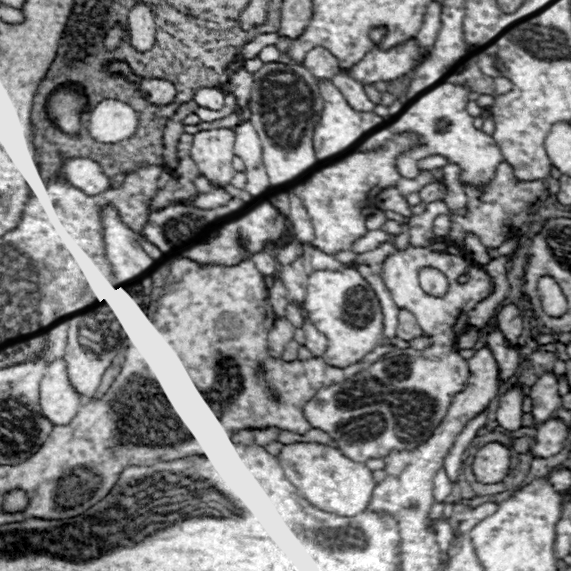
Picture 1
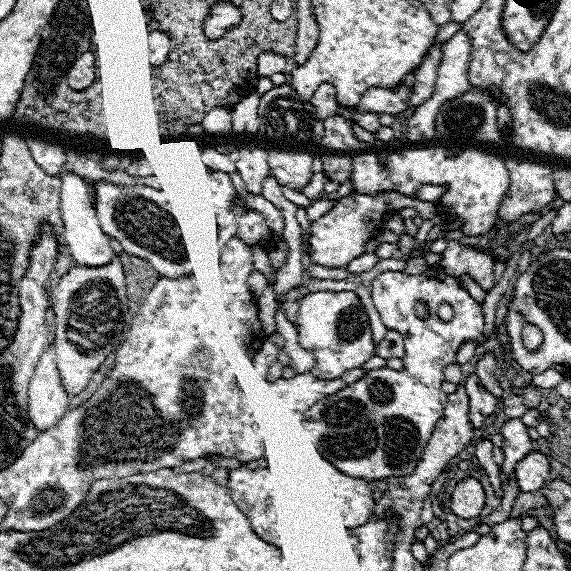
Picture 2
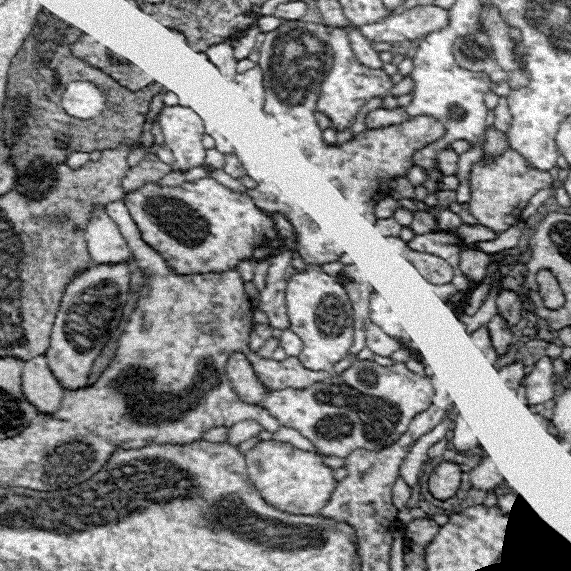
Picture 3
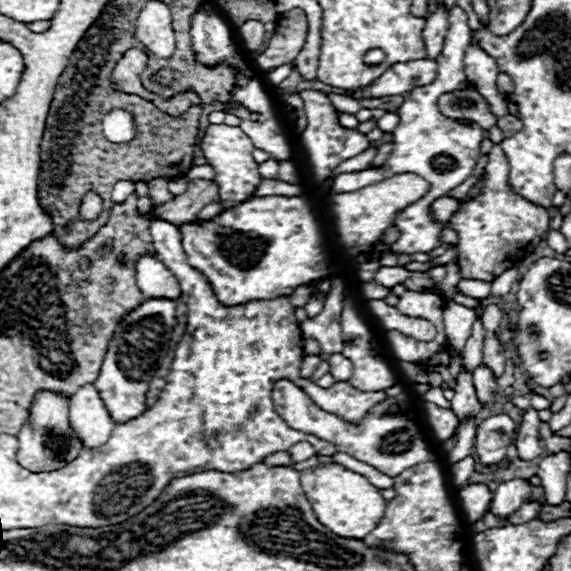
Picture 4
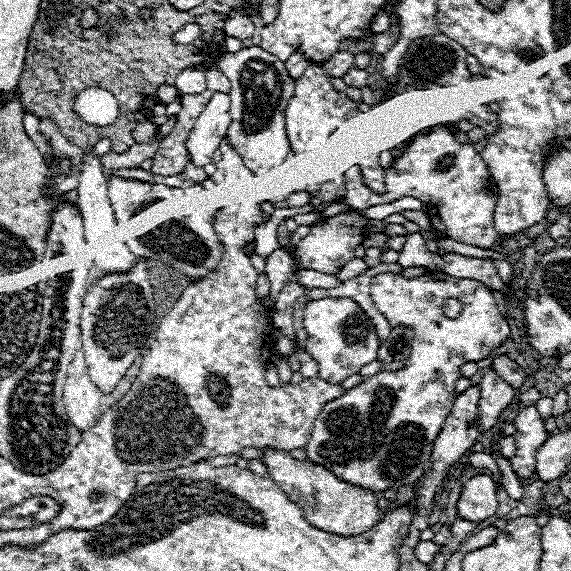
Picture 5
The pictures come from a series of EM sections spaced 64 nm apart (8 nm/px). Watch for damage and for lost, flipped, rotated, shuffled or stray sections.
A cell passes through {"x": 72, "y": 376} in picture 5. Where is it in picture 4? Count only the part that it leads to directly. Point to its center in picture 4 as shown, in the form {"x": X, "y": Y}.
{"x": 89, "y": 421}

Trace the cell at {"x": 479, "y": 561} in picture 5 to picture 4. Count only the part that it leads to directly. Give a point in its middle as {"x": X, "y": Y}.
{"x": 504, "y": 562}

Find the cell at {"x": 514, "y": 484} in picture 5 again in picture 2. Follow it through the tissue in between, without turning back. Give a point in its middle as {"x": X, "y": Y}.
{"x": 484, "y": 452}

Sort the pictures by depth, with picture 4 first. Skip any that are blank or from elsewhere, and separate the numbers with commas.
4, 3, 1, 2, 5

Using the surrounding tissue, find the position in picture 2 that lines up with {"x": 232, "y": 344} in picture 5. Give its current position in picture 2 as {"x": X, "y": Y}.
{"x": 207, "y": 344}

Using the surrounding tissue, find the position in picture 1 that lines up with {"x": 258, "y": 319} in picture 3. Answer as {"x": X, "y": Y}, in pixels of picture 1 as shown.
{"x": 280, "y": 321}

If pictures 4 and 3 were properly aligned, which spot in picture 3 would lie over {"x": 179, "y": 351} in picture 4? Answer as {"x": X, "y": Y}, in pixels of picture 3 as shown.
{"x": 130, "y": 326}

